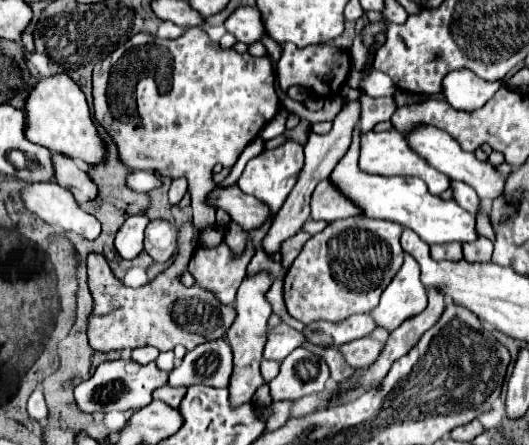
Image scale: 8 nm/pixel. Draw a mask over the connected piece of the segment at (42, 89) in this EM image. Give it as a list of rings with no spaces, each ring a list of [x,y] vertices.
[[[69,76],[41,78],[41,82],[29,92],[25,116],[29,120],[29,128],[25,128],[25,134],[33,144],[45,146],[51,152],[69,158],[77,158],[89,166],[99,166],[105,162],[105,142],[97,130],[95,120],[91,118],[87,98]]]

